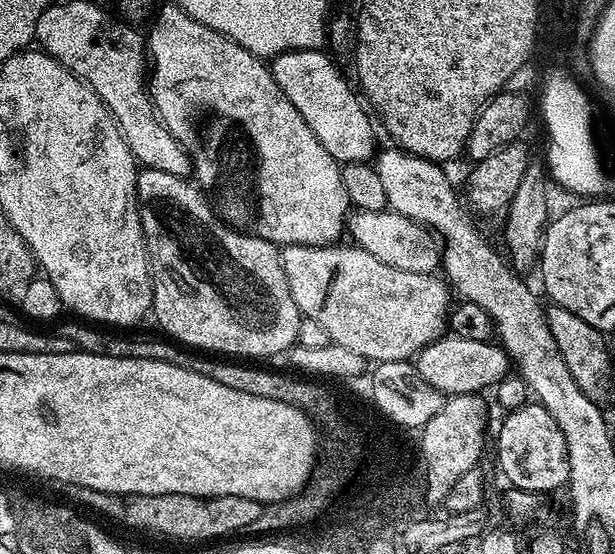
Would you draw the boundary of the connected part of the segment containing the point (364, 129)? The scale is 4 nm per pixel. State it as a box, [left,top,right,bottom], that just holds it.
[270,48,378,164]

